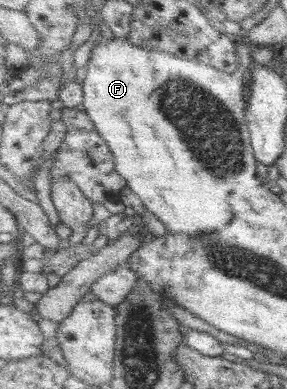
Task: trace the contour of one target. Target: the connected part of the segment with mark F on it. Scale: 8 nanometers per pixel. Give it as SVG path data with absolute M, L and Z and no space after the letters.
M116 37L111 40L102 38L99 42L95 42L91 50L91 56L82 72L84 75L82 84L85 93L83 106L90 120L96 125L99 134L111 147L115 155L117 172L128 182L129 189L138 195L148 211L152 212L164 224L167 232L186 234L189 238L197 238L204 234L224 231L234 221L235 213L240 213L242 209L246 209L246 211L254 209L254 189L266 189L267 180L261 180L258 177L258 171L256 171L257 158L253 150L250 123L245 116L248 109L246 107L246 97L244 97L247 72L240 71L231 74L196 60L181 58L162 50L146 49L130 43L126 38Z

